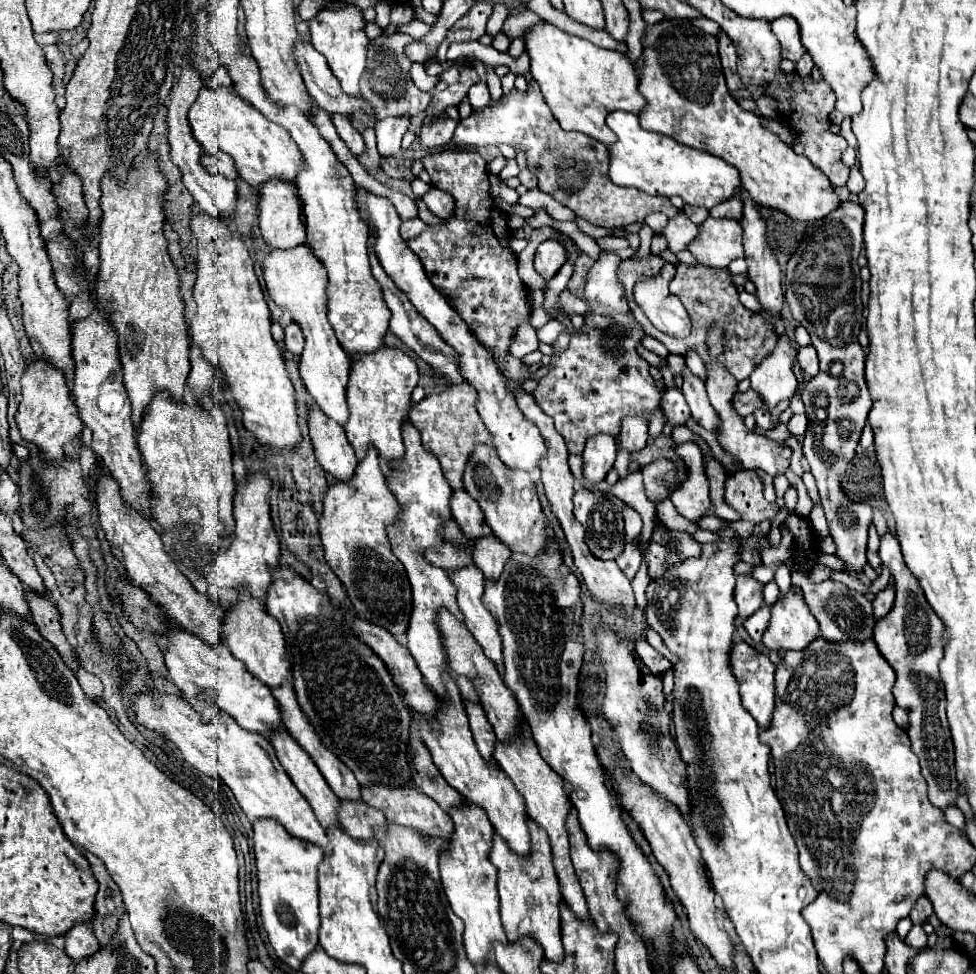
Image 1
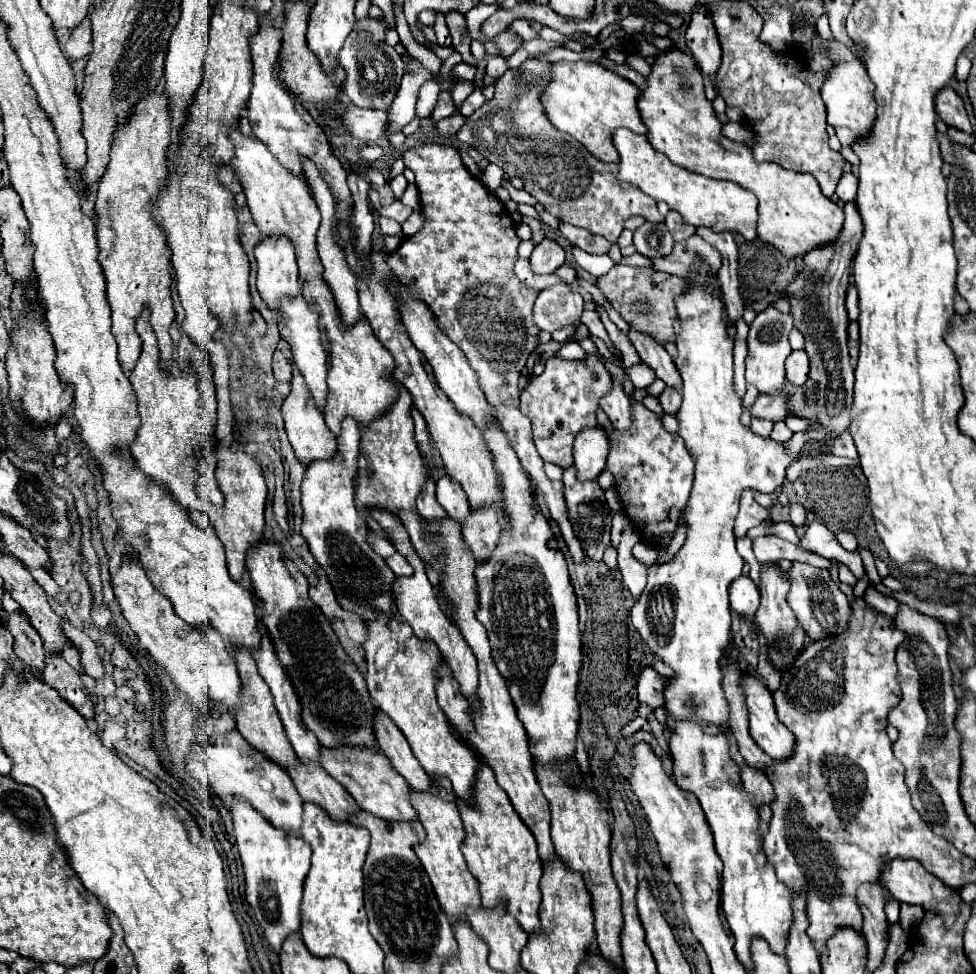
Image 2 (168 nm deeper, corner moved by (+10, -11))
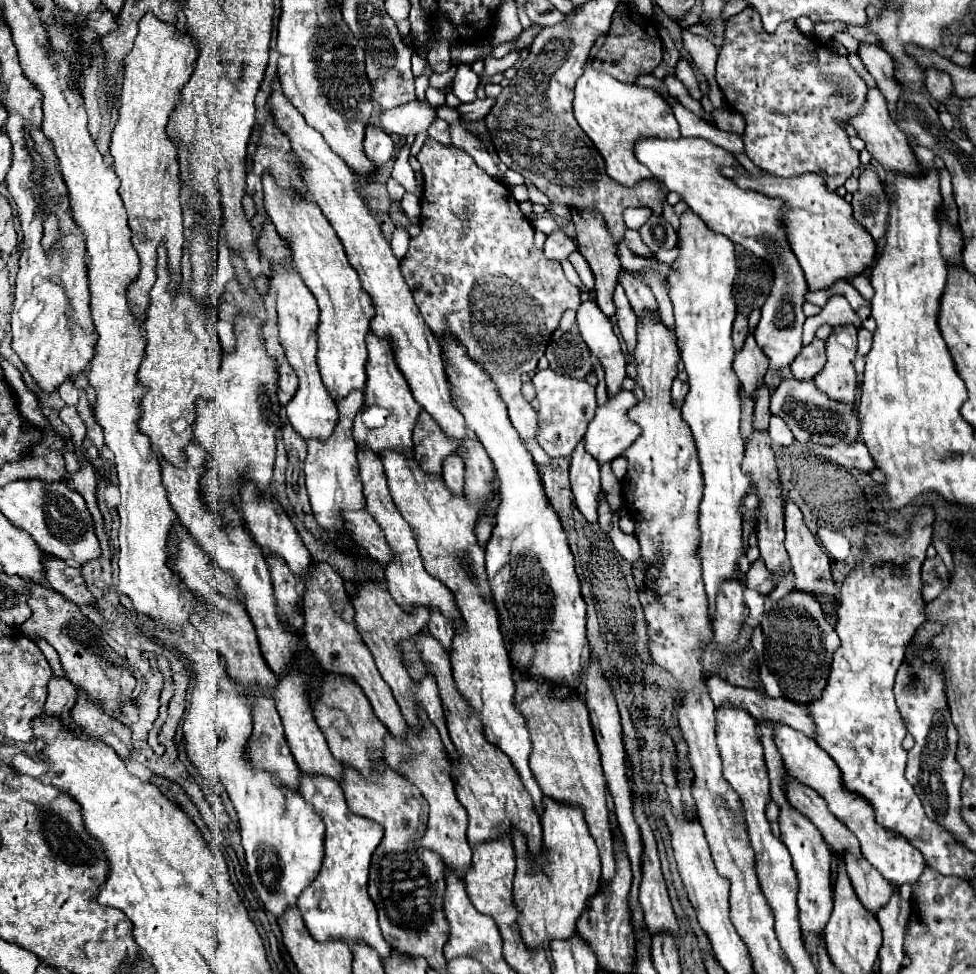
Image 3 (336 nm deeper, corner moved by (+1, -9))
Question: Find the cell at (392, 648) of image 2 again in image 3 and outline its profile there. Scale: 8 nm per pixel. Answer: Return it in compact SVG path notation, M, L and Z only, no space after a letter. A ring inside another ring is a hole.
M368 581L364 585L358 585L356 587L356 597L354 597L352 605L356 609L356 627L358 627L358 633L362 635L362 641L366 643L366 647L370 649L370 653L372 653L372 657L376 661L376 667L378 667L382 679L392 689L394 699L400 705L402 715L404 715L406 723L410 725L410 729L414 733L422 733L424 727L420 725L420 709L424 709L428 713L428 719L432 721L432 725L438 729L448 755L452 757L454 763L458 763L458 753L456 753L454 743L452 743L452 739L448 735L448 727L446 727L446 719L444 719L444 711L442 711L442 699L440 699L434 675L426 673L422 679L416 681L408 673L408 663L406 663L404 651L400 649L400 641L412 639L412 637L416 637L416 635L420 635L420 633L424 633L428 629L428 621L430 621L428 609L426 607L416 607L414 615L404 613L394 603L392 595L378 585L378 581Z

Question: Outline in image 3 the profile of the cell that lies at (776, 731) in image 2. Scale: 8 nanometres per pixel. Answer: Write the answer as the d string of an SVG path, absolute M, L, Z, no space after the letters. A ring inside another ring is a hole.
M772 721L774 725L774 743L782 755L782 761L784 761L784 767L786 767L786 773L796 777L798 781L806 783L808 787L812 787L814 791L818 791L830 811L842 821L846 823L846 827L850 827L850 831L858 837L860 841L860 847L862 847L862 855L890 881L894 883L896 887L900 885L910 885L910 887L916 887L918 885L918 879L922 875L922 871L926 869L926 861L922 859L922 853L918 849L914 849L908 841L900 839L898 835L894 835L892 831L884 829L882 825L878 825L874 821L874 811L870 807L870 803L866 803L866 799L858 797L856 793L848 791L842 787L842 779L840 779L840 769L836 767L836 763L830 759L830 755L818 747L818 743L810 737L806 737L804 733L784 725L784 723L776 723Z

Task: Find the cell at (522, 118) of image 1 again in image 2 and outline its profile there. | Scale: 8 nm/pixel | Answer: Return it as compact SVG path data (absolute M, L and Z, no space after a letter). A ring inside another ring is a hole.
M537 53L529 55L521 67L507 69L495 83L495 97L465 121L457 139L473 145L485 159L499 165L505 175L519 177L525 183L525 191L561 223L583 227L611 243L617 243L625 219L633 215L663 223L665 217L657 211L653 197L617 179L617 163L597 161L579 141L553 127L541 103L543 89L551 81L549 67L551 61Z

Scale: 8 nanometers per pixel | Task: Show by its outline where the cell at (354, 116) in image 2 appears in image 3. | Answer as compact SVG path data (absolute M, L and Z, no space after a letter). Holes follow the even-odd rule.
M410 101L406 105L386 109L380 113L380 123L386 133L418 135L424 133L436 117L436 109L426 101Z

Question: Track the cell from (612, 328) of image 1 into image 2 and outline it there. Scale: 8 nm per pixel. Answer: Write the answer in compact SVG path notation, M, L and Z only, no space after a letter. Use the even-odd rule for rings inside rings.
M589 355L587 361L565 361L547 359L541 375L533 377L525 391L521 393L521 411L533 423L533 437L537 451L543 461L555 463L559 467L573 465L573 439L583 427L595 427L595 409L599 399L609 393L611 375L603 367L597 355Z

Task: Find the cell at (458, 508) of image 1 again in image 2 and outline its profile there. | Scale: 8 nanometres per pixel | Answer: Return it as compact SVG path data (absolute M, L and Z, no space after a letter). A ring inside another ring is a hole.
M449 475L437 479L437 501L447 511L447 515L459 521L469 515L469 501L465 497L465 491Z

